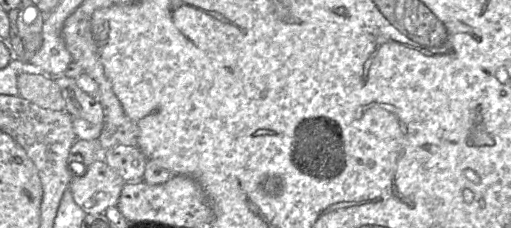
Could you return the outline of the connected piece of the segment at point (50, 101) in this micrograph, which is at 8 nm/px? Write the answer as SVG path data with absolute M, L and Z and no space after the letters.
M21 73L17 78L19 95L41 108L64 111L66 102L53 77L46 74Z

